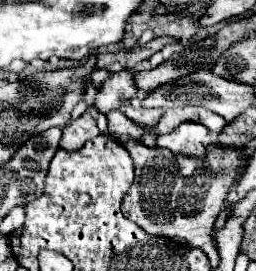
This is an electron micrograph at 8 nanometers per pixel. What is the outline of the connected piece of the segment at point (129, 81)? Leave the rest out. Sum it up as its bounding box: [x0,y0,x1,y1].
[91,70,137,134]

